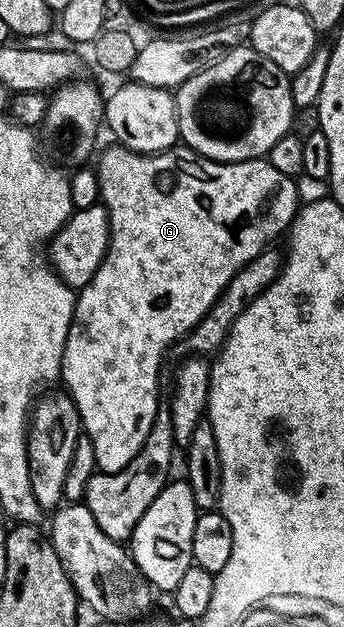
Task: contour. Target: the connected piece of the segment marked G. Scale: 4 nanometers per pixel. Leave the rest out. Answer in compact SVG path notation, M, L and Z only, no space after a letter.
M177 143L172 149L166 149L160 153L135 153L124 145L112 144L112 149L107 149L99 157L97 174L99 179L99 196L101 204L107 208L109 223L111 224L111 242L107 248L105 259L101 267L97 267L97 275L89 279L84 289L78 290L75 299L75 320L69 327L69 335L63 352L63 368L61 370L61 381L65 386L65 392L71 396L73 403L79 412L82 432L93 443L93 455L95 456L95 467L100 473L116 473L124 469L128 463L135 458L137 451L145 443L149 431L155 422L157 411L161 407L159 401L159 368L163 365L163 352L174 343L178 337L186 335L190 329L195 329L199 324L204 324L207 313L213 307L213 303L225 291L229 279L253 259L253 255L260 253L262 249L268 248L271 241L278 233L286 234L291 227L291 221L301 204L299 189L292 178L281 175L277 167L273 167L266 159L254 161L234 161L224 163L205 159L197 155L197 151L187 148L182 143Z

